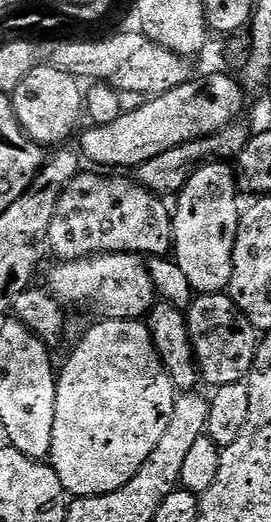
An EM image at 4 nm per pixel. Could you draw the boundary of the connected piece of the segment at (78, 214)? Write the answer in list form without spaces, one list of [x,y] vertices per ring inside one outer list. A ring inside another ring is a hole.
[[[80,173],[74,180],[68,184],[56,205],[56,211],[52,213],[52,223],[48,225],[48,251],[54,254],[55,260],[67,263],[68,261],[76,261],[77,259],[87,259],[90,255],[109,255],[115,251],[124,251],[127,253],[137,253],[143,257],[166,257],[171,254],[172,240],[174,238],[174,229],[172,226],[172,211],[168,206],[165,207],[163,200],[157,195],[153,195],[151,191],[147,191],[141,183],[130,179],[109,179],[109,174],[98,173],[102,175],[86,175]]]

